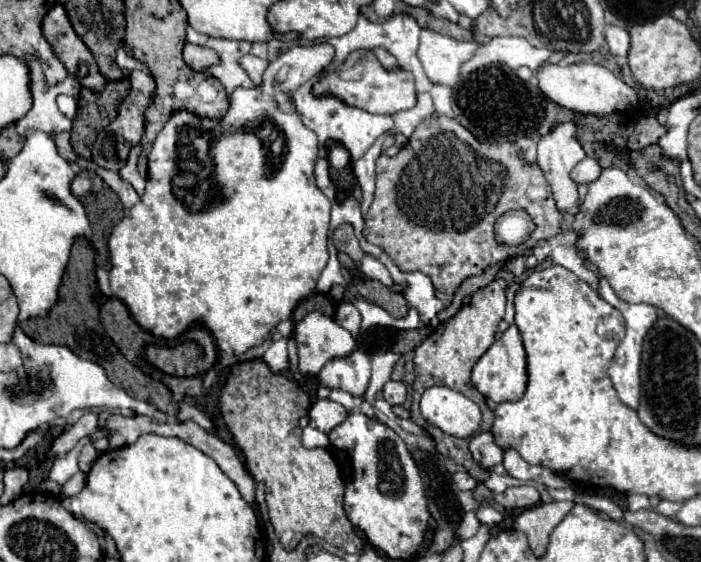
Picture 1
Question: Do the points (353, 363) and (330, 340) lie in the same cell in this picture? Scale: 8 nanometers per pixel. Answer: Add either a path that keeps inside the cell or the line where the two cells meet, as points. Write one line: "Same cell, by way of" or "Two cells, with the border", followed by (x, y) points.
Two cells, with the border (316, 377), (332, 358), (348, 356), (348, 354), (352, 353), (352, 350), (355, 350), (355, 347), (359, 346)

